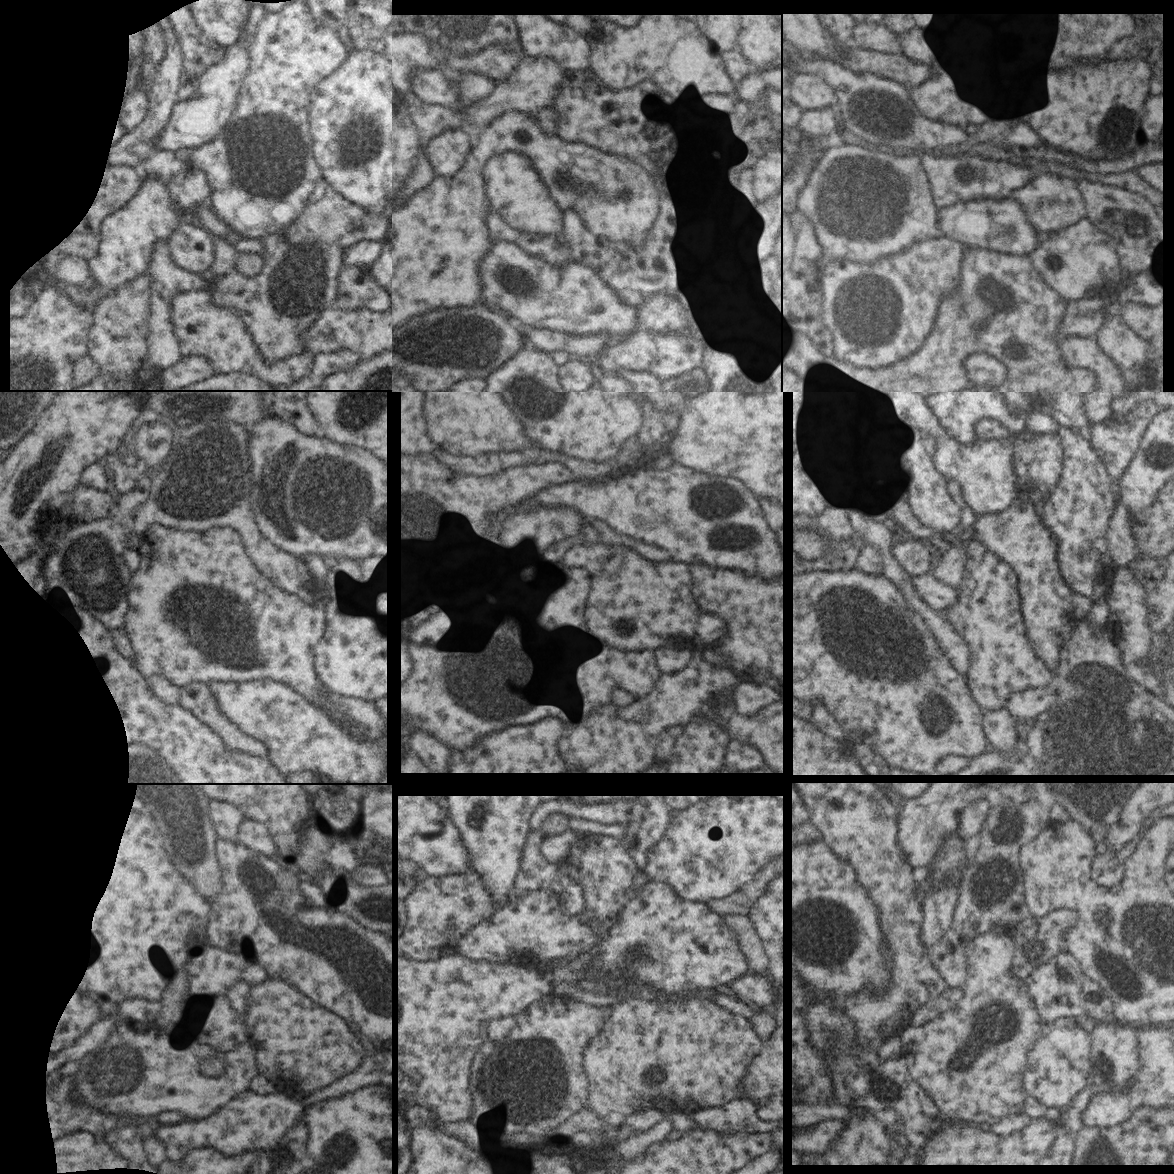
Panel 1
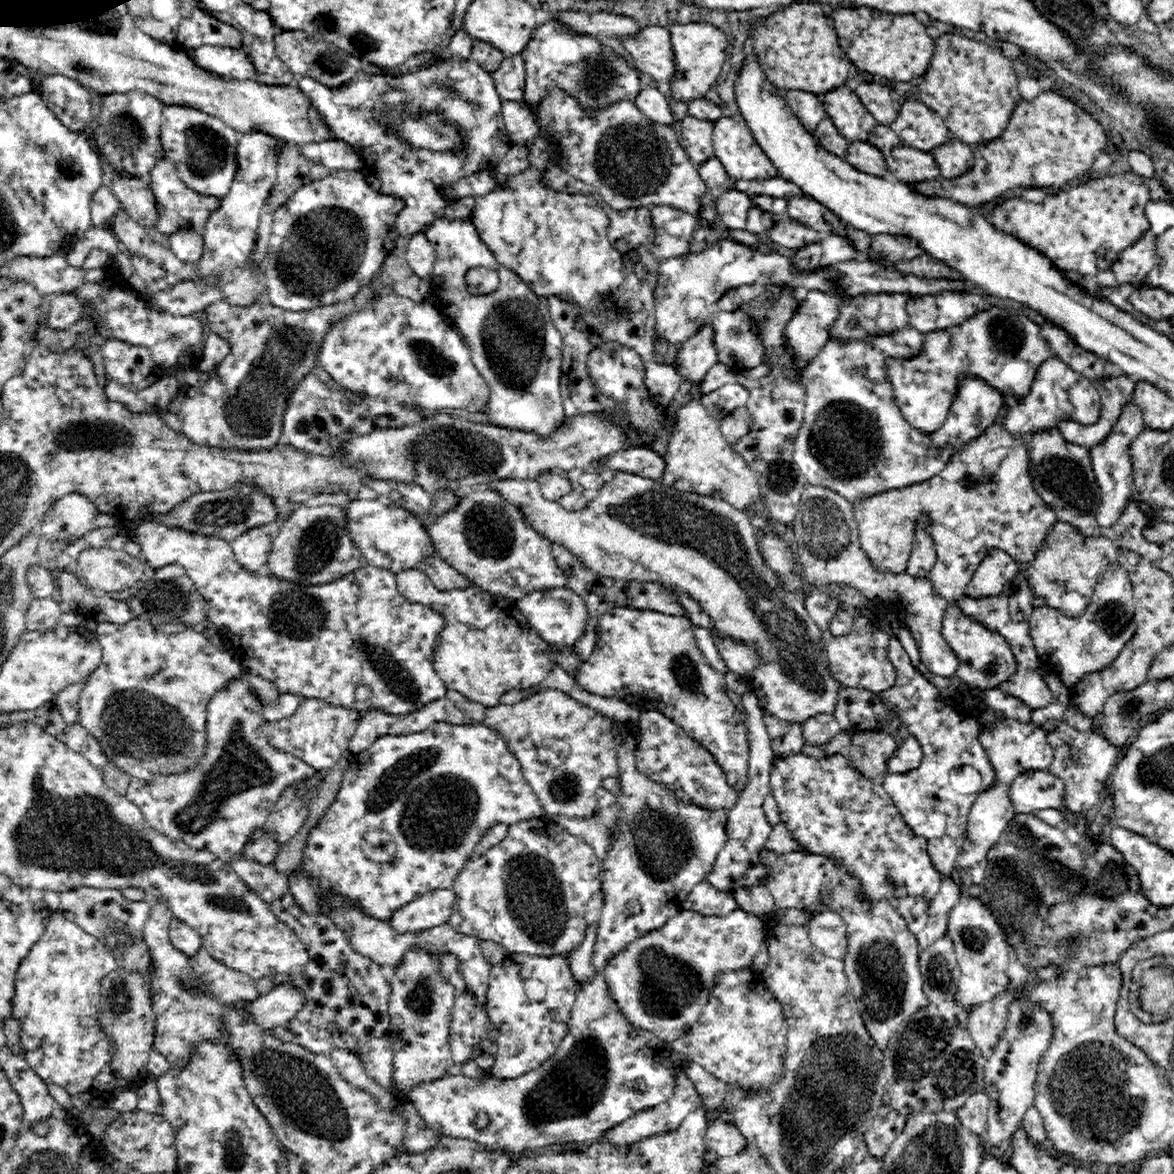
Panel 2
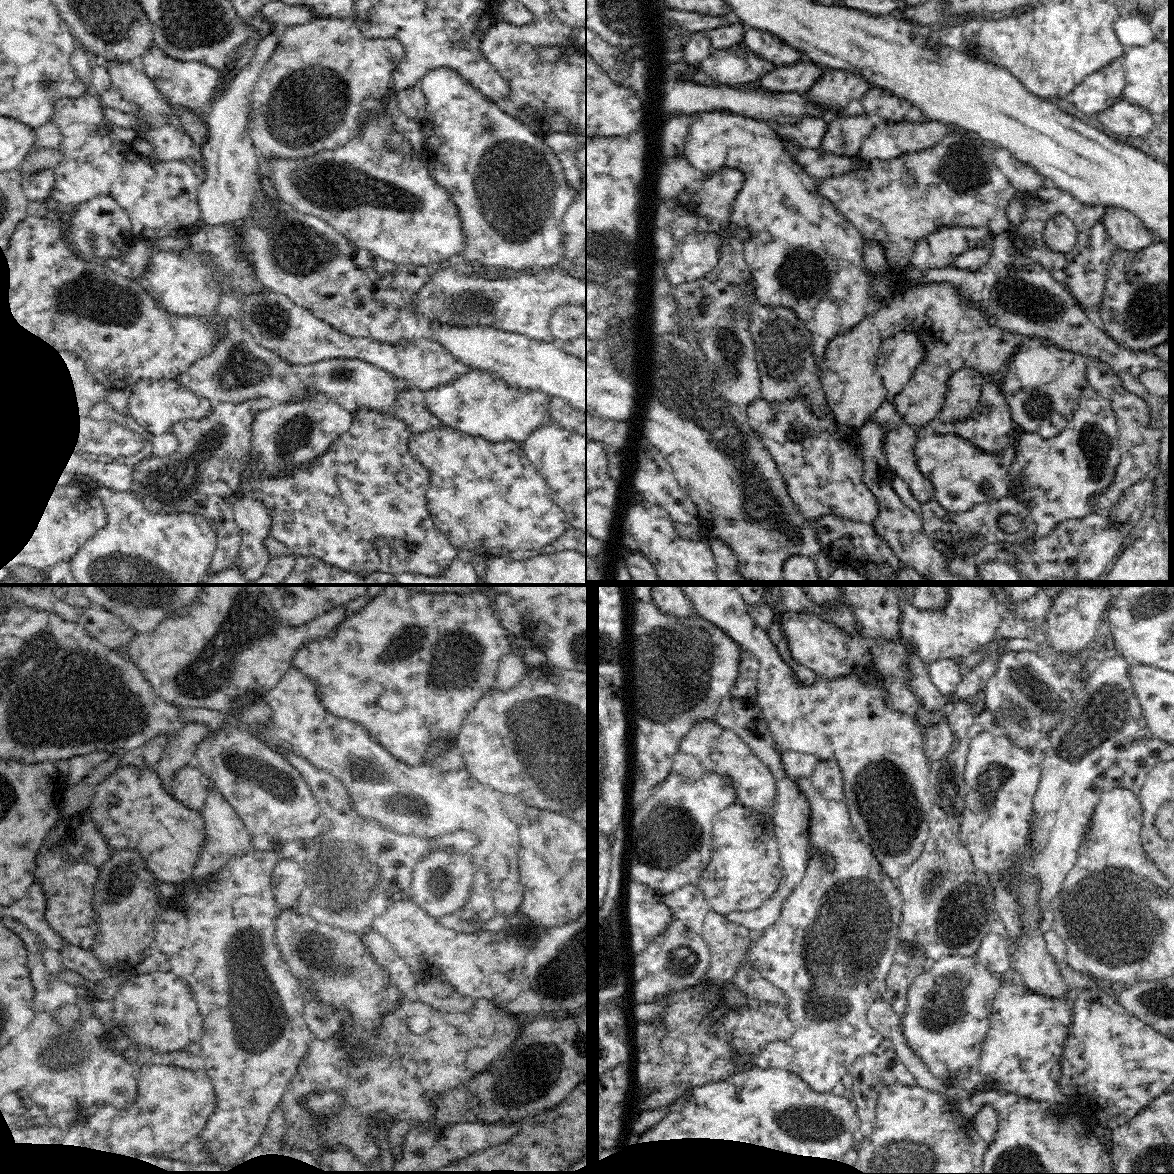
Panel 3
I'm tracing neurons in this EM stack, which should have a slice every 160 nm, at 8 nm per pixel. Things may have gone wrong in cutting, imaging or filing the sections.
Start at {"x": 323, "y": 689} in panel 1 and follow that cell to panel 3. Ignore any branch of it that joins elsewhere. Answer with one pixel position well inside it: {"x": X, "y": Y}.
{"x": 140, "y": 566}

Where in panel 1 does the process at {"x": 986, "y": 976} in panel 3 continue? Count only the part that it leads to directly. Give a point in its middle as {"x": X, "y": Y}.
{"x": 972, "y": 1061}

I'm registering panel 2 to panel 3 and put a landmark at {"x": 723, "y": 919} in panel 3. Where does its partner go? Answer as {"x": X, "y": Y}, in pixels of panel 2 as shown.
{"x": 713, "y": 1074}

